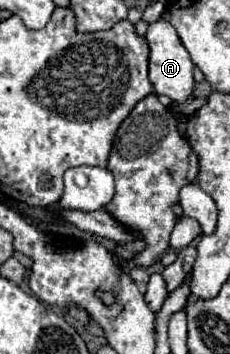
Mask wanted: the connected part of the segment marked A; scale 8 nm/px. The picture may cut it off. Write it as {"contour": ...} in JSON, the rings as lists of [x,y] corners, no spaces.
{"contour":[[[157,20],[149,26],[147,34],[145,34],[149,48],[151,48],[151,56],[149,56],[149,80],[155,88],[157,94],[165,94],[175,102],[185,102],[195,88],[195,80],[193,80],[193,68],[195,64],[191,62],[191,56],[187,52],[187,48],[181,44],[175,28],[165,22],[165,20]]]}

